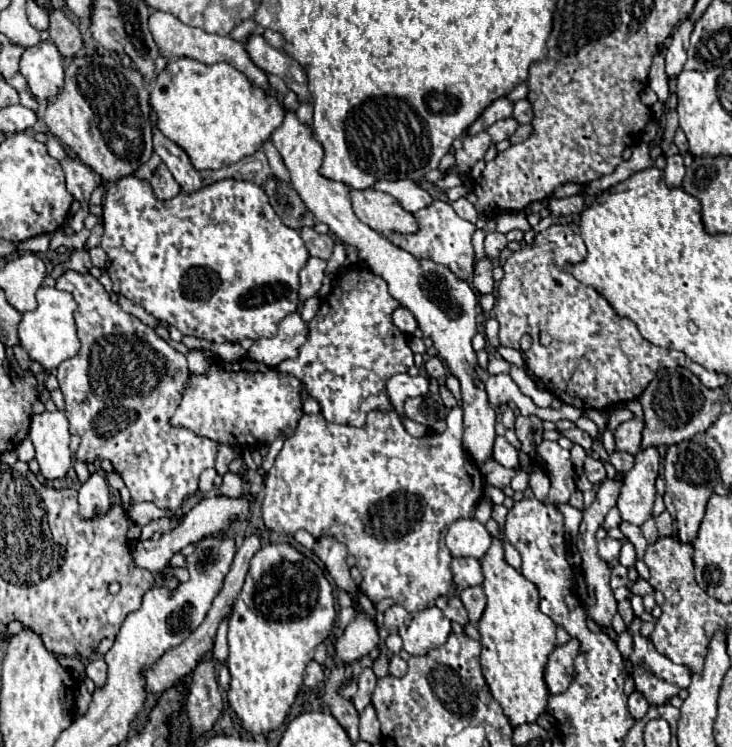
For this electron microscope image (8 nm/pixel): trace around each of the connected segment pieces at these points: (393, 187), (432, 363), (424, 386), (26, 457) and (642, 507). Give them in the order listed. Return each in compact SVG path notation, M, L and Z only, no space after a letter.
M407 179L393 181L393 183L381 181L381 183L375 183L375 189L393 195L407 213L415 213L415 211L419 211L423 207L429 207L433 203L431 195L425 189L419 189L417 183L407 181Z
M431 357L431 359L427 359L425 369L427 369L429 377L435 377L435 379L443 379L443 377L447 375L447 369L445 369L445 365L443 365L443 361L441 361L439 357Z
M399 373L399 375L393 375L387 381L387 397L389 397L391 407L397 413L403 413L405 399L425 395L427 391L429 391L429 381L425 377L421 377L421 375L411 377L407 373Z
M29 437L17 447L17 455L19 455L19 461L25 461L25 463L35 457L35 449Z
M657 447L641 449L635 455L635 467L625 473L617 509L623 521L641 525L651 517L655 501L655 479L659 475L659 451Z

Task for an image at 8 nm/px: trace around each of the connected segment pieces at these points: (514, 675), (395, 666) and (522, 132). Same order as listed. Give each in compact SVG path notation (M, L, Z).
M493 519L485 523L493 537L493 543L485 557L481 559L481 569L485 575L483 589L487 595L487 607L477 623L481 633L481 669L483 677L491 689L491 695L503 707L509 723L519 727L523 723L535 723L541 713L545 713L549 703L549 691L545 685L545 665L555 643L555 623L539 611L537 587L529 583L521 573L507 565L501 549L501 541L495 537L499 527Z
M395 655L395 657L391 659L391 663L389 663L389 673L391 673L393 677L403 677L403 675L407 673L407 663L405 663L399 655Z
M525 123L525 125L519 125L519 129L513 133L513 137L509 139L513 145L515 143L523 143L525 139L529 139L531 137L531 133L533 133L533 125L531 123Z

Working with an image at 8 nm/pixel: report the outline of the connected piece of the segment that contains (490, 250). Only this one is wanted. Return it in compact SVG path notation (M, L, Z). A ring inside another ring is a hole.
M489 233L487 237L485 237L485 253L495 261L497 257L499 257L499 253L503 251L507 247L507 239L505 239L505 235L503 233Z

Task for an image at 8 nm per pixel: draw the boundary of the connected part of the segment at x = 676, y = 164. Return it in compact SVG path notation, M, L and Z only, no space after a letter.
M681 155L667 157L667 167L665 167L663 173L665 173L667 187L681 187L681 181L683 181L683 175L685 175L683 157Z

